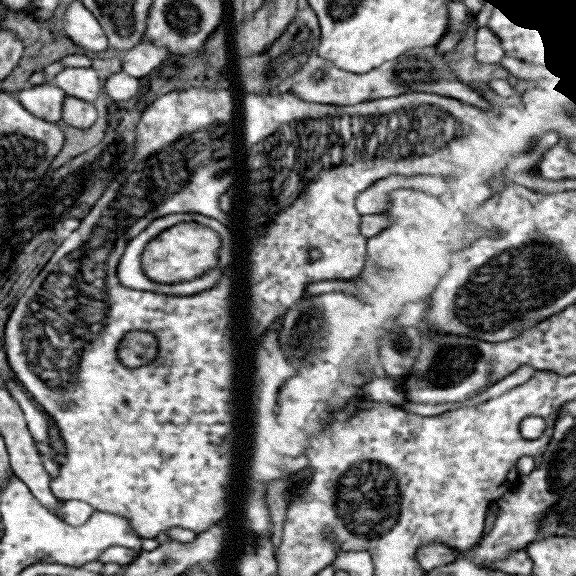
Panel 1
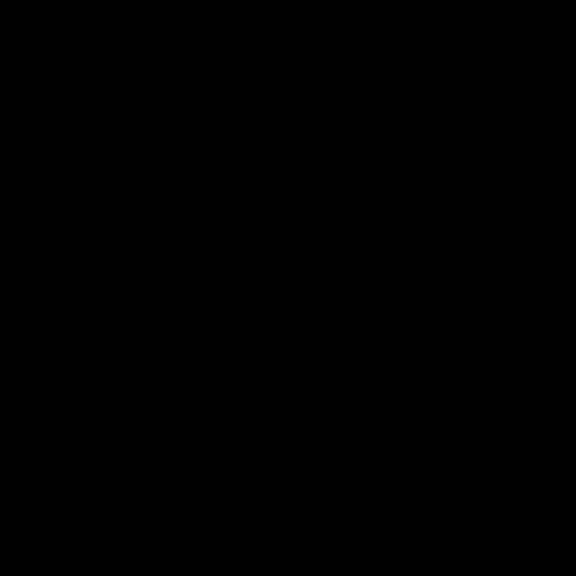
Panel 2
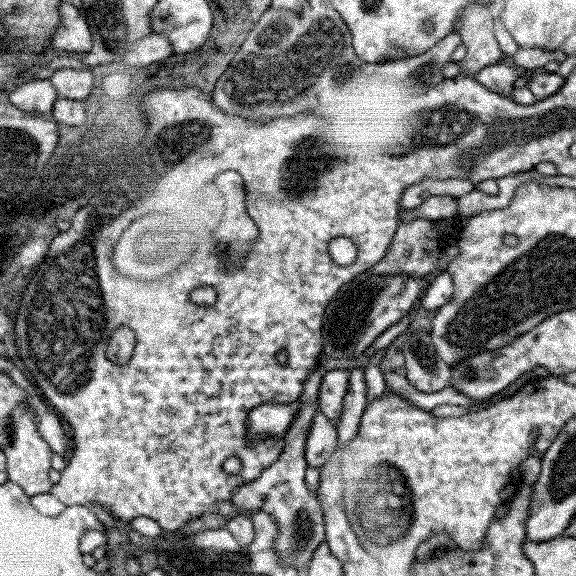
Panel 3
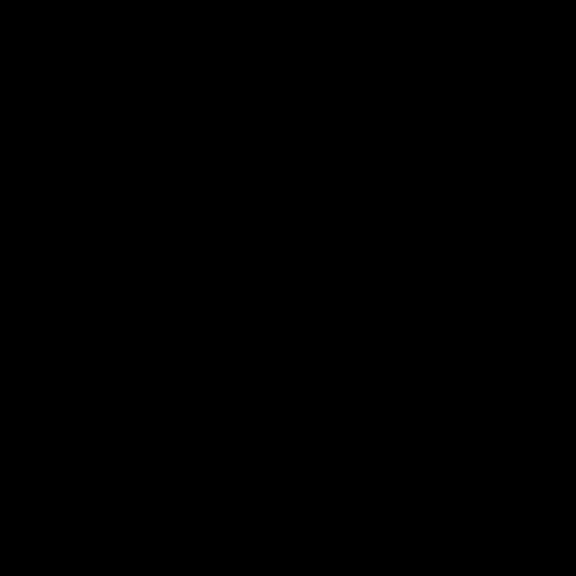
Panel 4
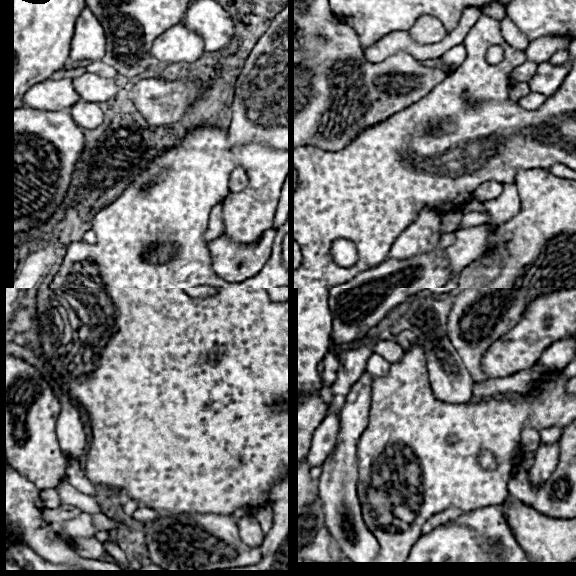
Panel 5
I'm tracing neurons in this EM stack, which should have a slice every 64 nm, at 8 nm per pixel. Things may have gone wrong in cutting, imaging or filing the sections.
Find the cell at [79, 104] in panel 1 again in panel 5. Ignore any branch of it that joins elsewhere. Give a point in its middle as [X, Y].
[89, 116]

